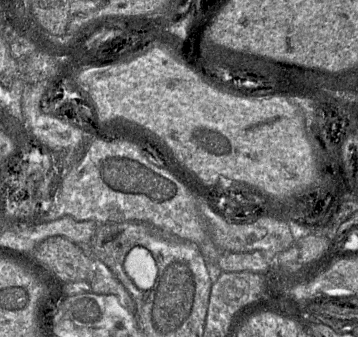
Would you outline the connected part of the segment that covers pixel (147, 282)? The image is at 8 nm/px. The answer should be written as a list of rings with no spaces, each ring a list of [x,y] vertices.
[[[135,247],[128,253],[124,269],[134,284],[142,290],[149,290],[155,283],[158,266],[150,251]]]

